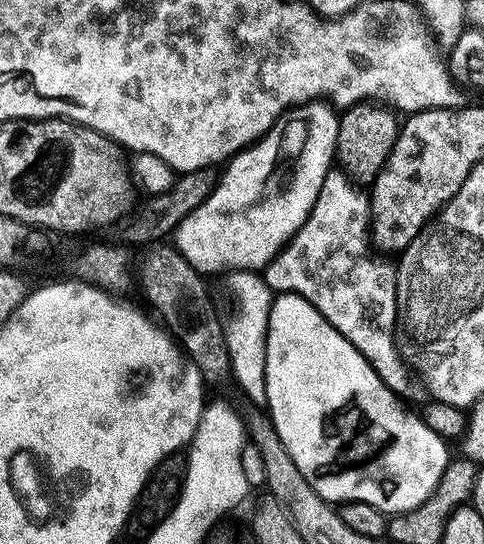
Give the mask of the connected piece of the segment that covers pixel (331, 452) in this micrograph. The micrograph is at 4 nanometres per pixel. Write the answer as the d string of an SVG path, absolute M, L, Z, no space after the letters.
M289 292L277 295L272 301L270 326L266 338L265 394L267 396L267 411L270 413L281 440L285 442L290 456L294 458L294 462L298 464L298 468L302 470L302 474L306 476L310 486L328 504L343 506L354 502L366 502L366 506L374 506L385 514L408 512L408 504L412 504L412 500L421 502L429 500L435 494L438 482L442 482L442 474L446 474L450 463L449 445L446 441L439 437L430 426L424 424L423 419L417 413L415 416L414 413L404 409L407 408L405 401L389 390L386 382L382 382L382 378L378 378L374 366L370 366L370 362L366 362L366 358L362 358L360 351L354 346L350 346L350 342L346 342L346 338L342 338L342 334L338 334L338 330L334 330L334 326L330 326L330 322L326 322L326 318L322 318L322 314L318 314L318 310L314 310L314 306L310 306L310 302L306 302L306 298L295 296Z

